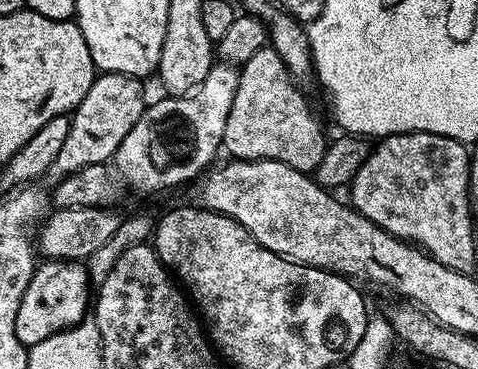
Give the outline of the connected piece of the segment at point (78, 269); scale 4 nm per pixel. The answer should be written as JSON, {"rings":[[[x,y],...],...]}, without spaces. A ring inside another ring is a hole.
{"rings":[[[45,260],[30,279],[26,295],[22,295],[22,303],[18,307],[16,334],[21,343],[25,347],[37,345],[42,343],[42,339],[50,339],[50,335],[61,333],[63,329],[85,320],[87,313],[84,312],[90,309],[88,285],[88,270],[81,262]]]}

